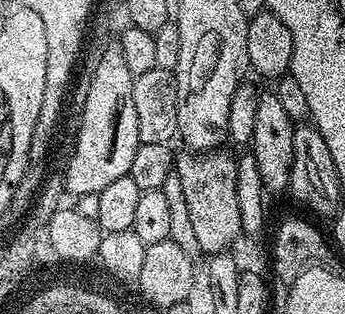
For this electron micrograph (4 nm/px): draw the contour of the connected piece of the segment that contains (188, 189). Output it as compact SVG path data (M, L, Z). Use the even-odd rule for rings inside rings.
M215 149L213 151L203 151L201 153L197 151L187 150L185 152L186 155L179 154L174 161L174 174L180 177L180 185L184 189L184 202L188 205L188 218L192 220L192 226L194 231L196 232L196 245L200 245L200 249L207 256L218 255L222 252L229 252L231 250L230 246L233 245L237 239L240 239L242 235L242 226L240 225L240 204L236 197L236 169L238 168L238 164L236 162L235 156L225 155L225 150Z

